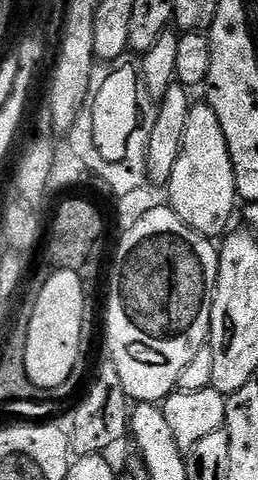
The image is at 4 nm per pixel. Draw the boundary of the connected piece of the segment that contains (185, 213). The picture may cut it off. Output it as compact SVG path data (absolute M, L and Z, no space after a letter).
M207 104L190 105L179 160L175 160L175 172L171 172L167 193L168 205L194 235L205 240L217 240L230 229L233 205L239 202L233 161L217 117Z

